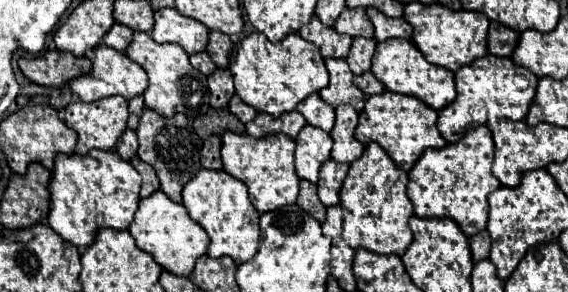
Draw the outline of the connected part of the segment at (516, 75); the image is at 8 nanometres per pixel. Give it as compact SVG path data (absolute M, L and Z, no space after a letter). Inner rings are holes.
M486 55L478 61L472 61L470 65L458 69L454 77L458 95L450 105L438 111L438 131L448 143L460 141L470 129L484 125L490 115L522 121L528 113L528 107L538 85L538 77L530 73L530 69L516 65L510 57L506 59L494 55Z

